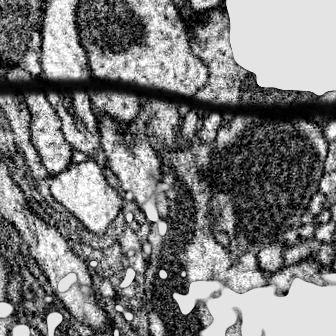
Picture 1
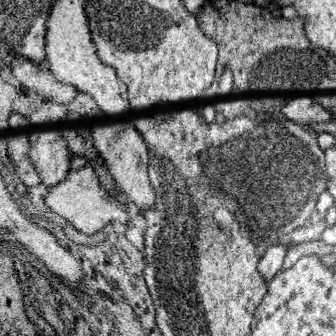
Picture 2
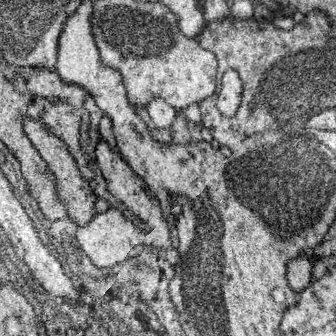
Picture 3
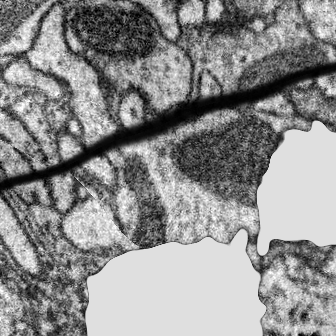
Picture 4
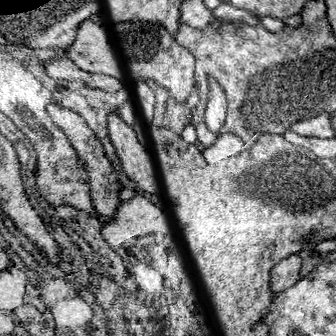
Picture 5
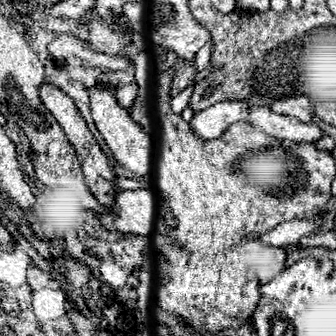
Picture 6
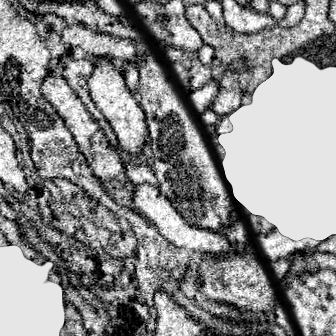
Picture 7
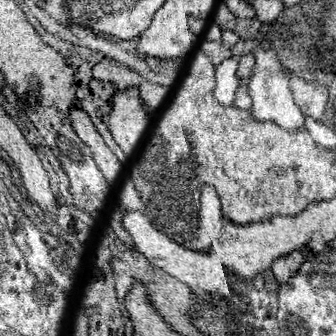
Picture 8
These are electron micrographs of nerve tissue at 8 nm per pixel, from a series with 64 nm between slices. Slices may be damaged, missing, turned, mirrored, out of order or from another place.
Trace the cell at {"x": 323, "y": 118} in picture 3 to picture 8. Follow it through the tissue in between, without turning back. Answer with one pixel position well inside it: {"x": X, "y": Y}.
{"x": 311, "y": 98}

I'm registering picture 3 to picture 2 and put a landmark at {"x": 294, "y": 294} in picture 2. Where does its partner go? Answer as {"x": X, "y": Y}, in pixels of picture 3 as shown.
{"x": 326, "y": 308}

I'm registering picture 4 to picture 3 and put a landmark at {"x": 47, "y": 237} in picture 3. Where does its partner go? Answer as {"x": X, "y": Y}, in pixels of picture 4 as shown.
{"x": 24, "y": 224}

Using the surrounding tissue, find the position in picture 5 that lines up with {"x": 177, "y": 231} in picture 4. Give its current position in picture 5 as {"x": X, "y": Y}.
{"x": 210, "y": 252}

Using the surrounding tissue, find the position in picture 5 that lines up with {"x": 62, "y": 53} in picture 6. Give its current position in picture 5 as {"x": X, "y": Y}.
{"x": 66, "y": 72}

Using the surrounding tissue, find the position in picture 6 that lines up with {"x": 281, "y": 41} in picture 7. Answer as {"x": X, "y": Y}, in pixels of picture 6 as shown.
{"x": 286, "y": 32}

